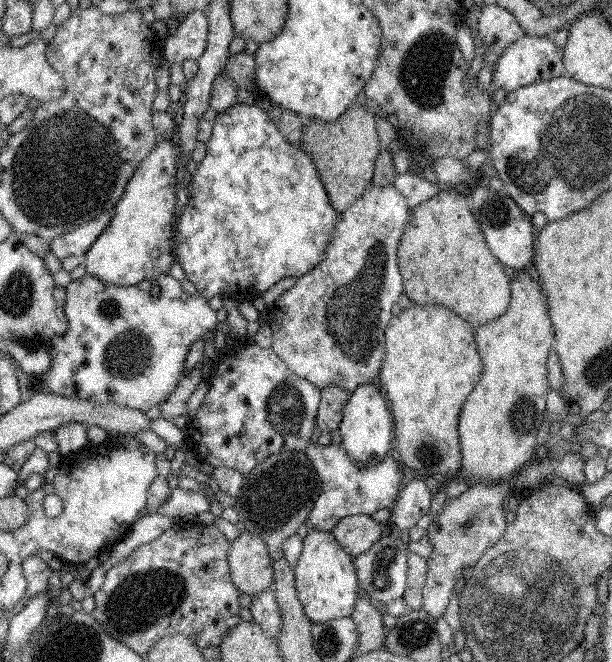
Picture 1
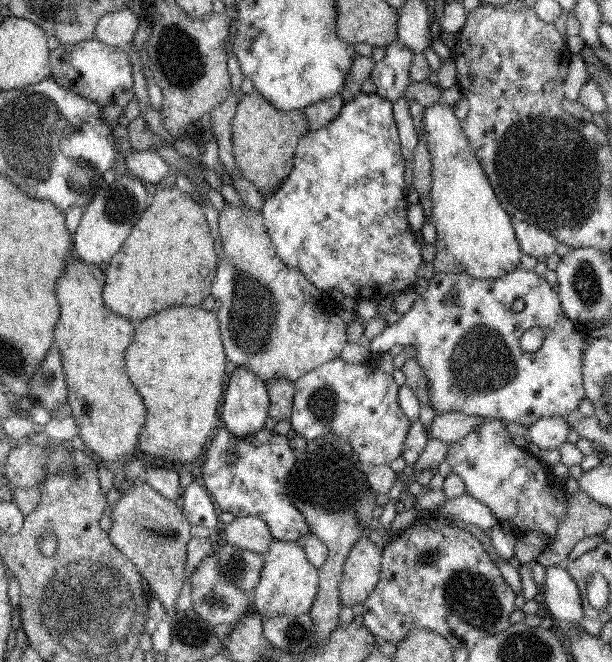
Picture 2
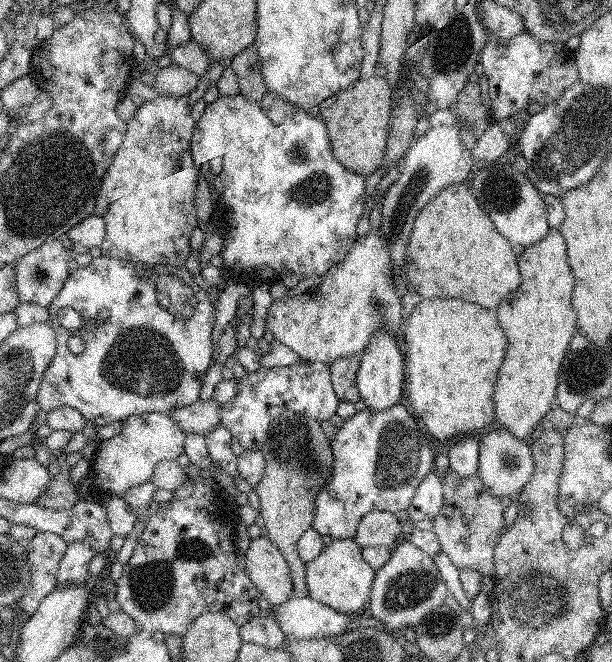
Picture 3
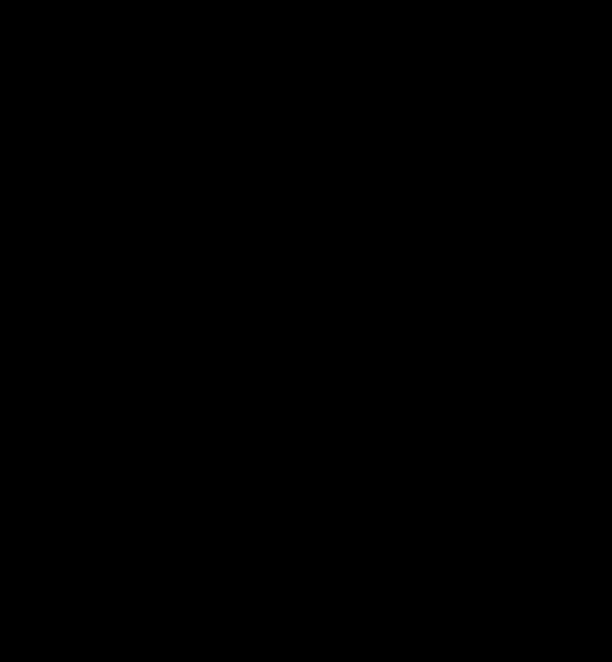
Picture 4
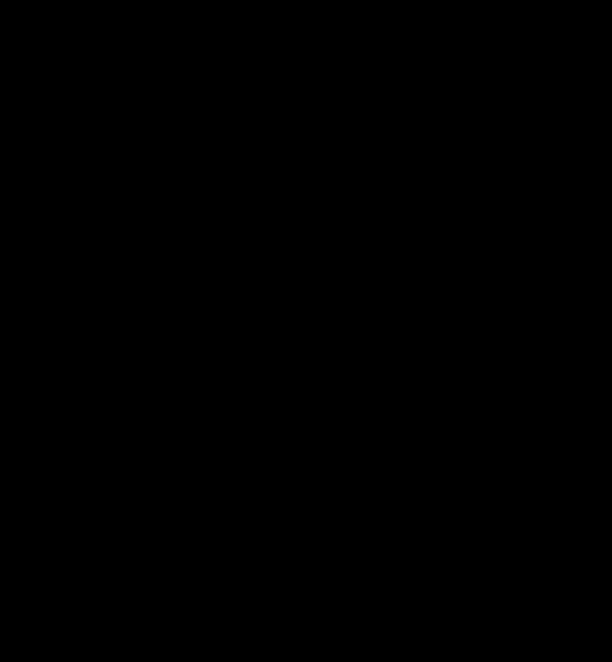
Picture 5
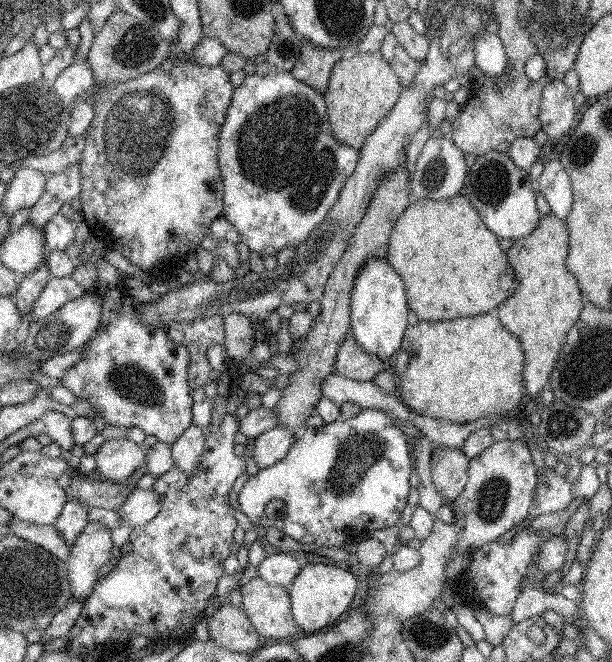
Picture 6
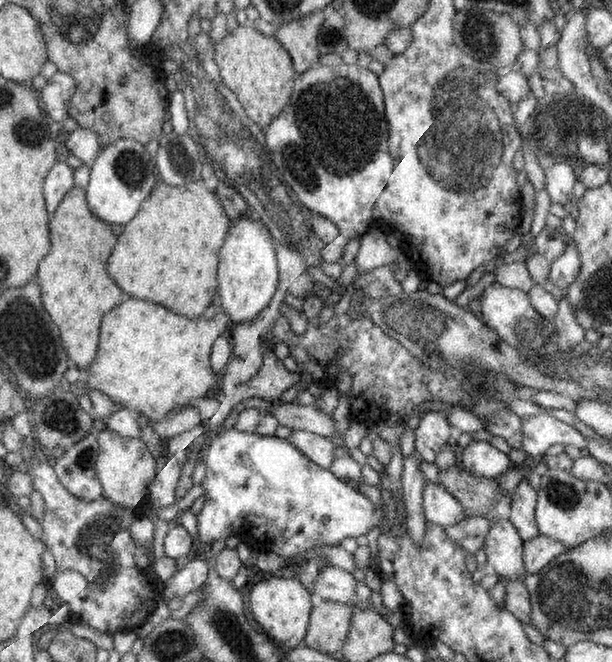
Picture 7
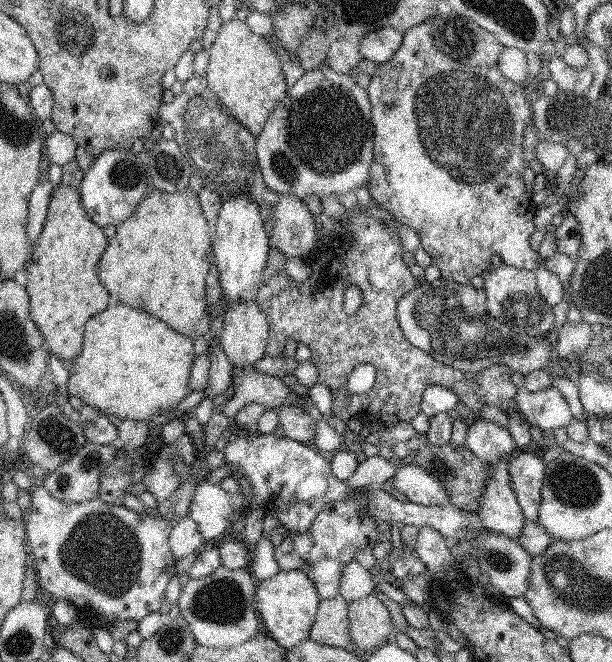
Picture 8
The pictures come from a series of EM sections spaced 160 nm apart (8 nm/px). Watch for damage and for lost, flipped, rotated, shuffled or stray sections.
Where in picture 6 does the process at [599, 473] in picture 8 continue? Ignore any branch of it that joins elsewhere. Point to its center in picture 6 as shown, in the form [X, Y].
[37, 500]

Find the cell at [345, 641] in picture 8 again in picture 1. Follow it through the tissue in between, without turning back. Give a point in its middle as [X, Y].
[251, 566]

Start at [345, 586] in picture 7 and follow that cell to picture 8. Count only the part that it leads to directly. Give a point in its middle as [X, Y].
[355, 582]

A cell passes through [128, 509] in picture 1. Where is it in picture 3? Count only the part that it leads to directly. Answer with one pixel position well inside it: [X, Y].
[143, 440]

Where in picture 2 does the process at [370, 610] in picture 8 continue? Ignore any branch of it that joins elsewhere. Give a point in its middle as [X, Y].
[422, 653]

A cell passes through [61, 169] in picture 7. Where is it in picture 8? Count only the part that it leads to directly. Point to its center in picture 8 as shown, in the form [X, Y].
[37, 202]

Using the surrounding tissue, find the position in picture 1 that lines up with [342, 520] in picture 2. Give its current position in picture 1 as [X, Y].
[269, 520]

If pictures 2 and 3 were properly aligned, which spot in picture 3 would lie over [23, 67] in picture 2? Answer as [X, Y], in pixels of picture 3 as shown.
[601, 59]

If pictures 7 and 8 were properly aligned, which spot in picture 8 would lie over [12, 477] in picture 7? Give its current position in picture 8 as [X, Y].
[2, 488]

